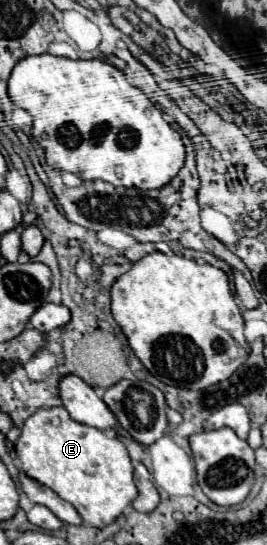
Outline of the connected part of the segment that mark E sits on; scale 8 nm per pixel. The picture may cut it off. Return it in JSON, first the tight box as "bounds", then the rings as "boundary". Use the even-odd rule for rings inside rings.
{"bounds":[16,406,138,528],"boundary":[[[62,406],[42,408],[24,422],[20,440],[16,442],[20,470],[70,502],[86,524],[102,528],[114,522],[138,496],[128,450],[112,436],[106,430],[72,420]]]}

